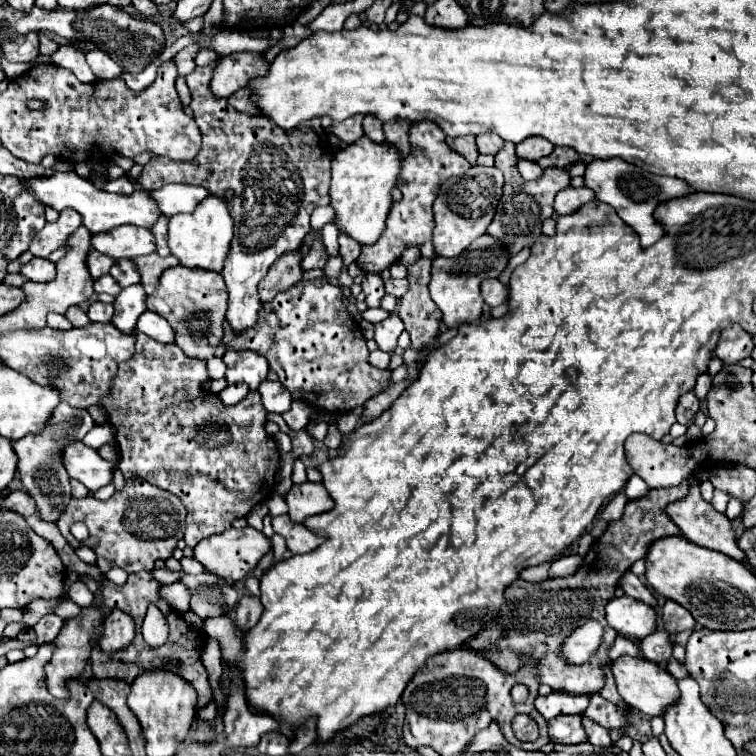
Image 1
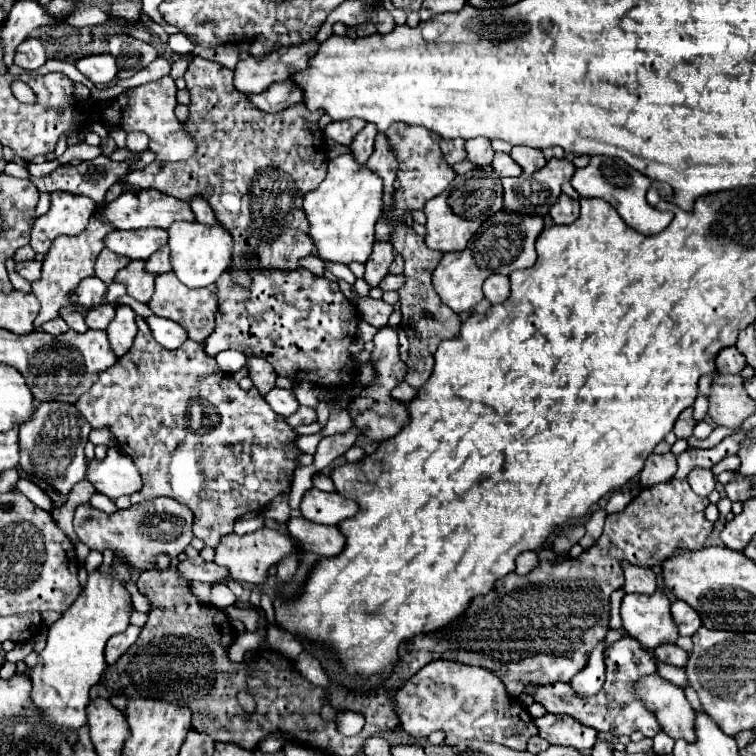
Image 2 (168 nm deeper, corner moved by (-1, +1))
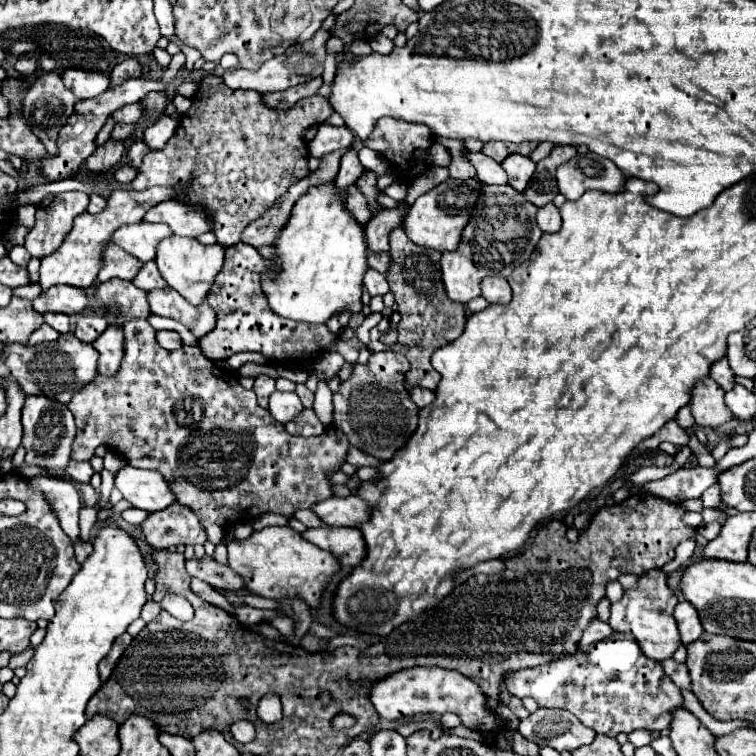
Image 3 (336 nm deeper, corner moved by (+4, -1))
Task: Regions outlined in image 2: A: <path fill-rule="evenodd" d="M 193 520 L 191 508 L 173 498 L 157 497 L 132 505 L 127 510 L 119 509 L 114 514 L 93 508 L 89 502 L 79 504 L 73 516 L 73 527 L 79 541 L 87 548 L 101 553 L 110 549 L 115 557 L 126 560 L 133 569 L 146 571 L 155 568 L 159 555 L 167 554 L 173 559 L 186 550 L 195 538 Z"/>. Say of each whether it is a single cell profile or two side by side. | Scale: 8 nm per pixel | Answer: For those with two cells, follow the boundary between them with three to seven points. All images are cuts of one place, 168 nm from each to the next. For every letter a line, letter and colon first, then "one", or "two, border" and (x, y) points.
A: one

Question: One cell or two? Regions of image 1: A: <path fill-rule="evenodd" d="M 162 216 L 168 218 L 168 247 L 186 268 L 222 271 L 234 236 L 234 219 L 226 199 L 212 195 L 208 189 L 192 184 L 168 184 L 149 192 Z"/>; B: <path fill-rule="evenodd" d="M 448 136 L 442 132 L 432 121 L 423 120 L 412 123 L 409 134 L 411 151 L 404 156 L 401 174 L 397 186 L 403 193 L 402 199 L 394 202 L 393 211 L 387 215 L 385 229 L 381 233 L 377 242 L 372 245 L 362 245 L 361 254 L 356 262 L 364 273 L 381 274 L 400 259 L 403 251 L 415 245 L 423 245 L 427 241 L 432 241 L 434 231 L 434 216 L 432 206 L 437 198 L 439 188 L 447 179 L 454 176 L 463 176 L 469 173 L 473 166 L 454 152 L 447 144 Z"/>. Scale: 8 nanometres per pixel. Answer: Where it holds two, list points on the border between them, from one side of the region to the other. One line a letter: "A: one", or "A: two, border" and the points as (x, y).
A: two, border (210, 194), (191, 212), (178, 213), (168, 218)
B: one

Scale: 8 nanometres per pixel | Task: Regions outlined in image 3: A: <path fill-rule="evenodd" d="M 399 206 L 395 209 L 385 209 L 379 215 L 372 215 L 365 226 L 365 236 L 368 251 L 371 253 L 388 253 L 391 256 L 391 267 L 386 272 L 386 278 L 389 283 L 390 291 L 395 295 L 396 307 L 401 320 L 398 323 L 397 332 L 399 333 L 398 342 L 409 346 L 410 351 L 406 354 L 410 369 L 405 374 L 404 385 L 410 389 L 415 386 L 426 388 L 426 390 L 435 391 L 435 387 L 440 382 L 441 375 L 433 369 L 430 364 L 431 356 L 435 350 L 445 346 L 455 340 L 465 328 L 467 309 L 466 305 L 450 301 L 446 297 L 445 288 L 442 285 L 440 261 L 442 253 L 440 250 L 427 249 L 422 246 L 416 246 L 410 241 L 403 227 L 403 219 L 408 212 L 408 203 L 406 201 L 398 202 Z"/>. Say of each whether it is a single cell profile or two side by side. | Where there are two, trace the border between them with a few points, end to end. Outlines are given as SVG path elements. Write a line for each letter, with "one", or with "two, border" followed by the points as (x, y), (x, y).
A: two, border (402, 226), (394, 226), (389, 231), (388, 252)

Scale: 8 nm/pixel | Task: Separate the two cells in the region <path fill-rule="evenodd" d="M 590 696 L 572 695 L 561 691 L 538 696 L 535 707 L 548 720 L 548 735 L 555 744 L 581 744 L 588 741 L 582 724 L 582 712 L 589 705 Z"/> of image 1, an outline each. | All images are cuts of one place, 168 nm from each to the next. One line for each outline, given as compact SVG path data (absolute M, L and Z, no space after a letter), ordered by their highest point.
M561 691L551 692L547 696L538 696L534 701L535 707L546 720L568 713L582 713L589 705L590 696L572 695Z
M581 713L562 714L549 719L548 735L555 744L576 745L588 741Z

